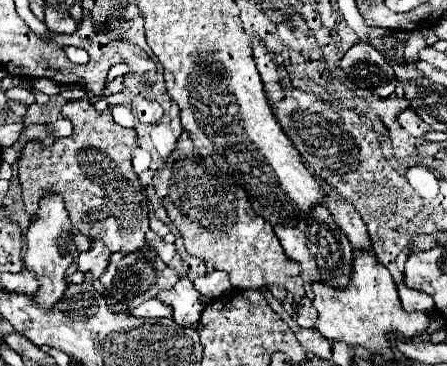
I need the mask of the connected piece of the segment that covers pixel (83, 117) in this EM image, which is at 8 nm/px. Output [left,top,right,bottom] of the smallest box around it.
[18,100,148,254]

